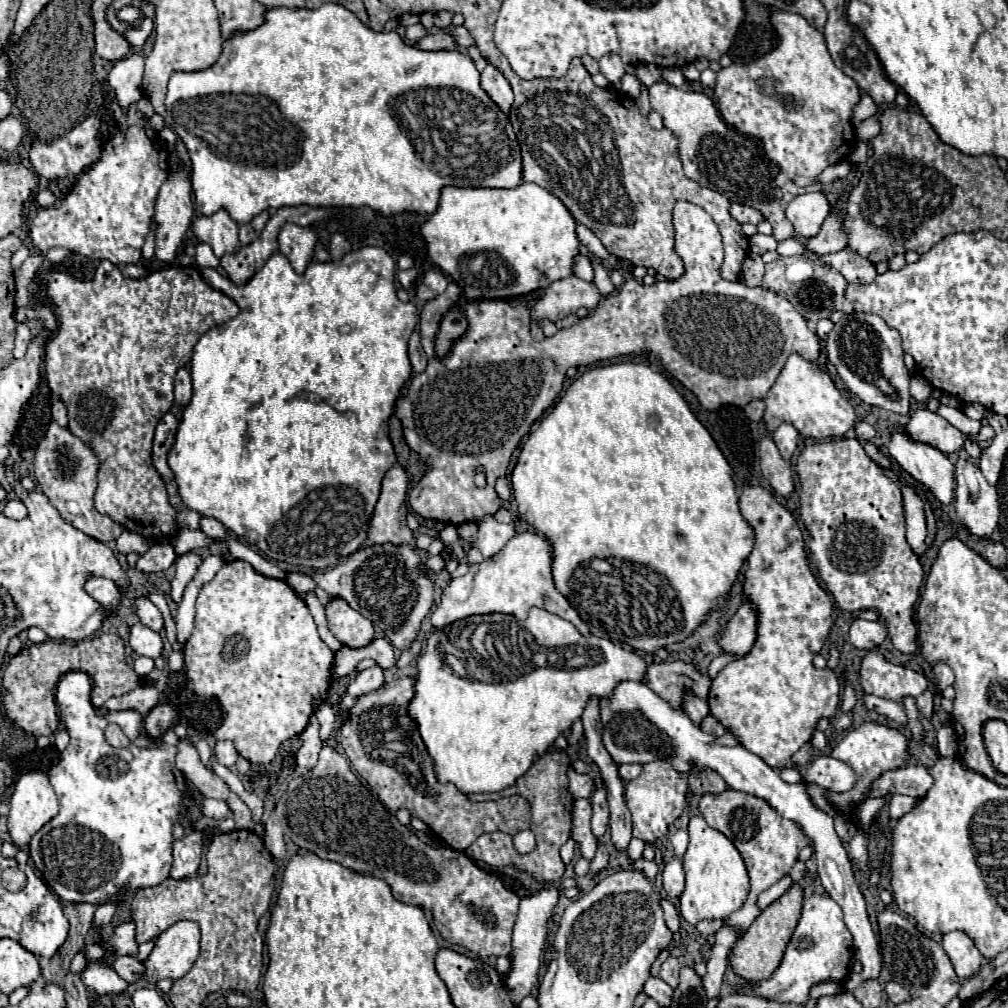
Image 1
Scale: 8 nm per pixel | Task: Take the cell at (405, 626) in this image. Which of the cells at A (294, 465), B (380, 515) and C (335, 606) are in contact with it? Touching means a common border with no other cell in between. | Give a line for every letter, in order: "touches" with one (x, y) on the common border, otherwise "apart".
A: touches (338, 561)
B: touches (389, 543)
C: touches (357, 611)

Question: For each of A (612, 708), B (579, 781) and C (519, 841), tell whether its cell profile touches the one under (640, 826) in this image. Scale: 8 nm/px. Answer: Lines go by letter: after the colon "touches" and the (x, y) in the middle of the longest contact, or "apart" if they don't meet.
A: touches (671, 763)
B: apart
C: apart

